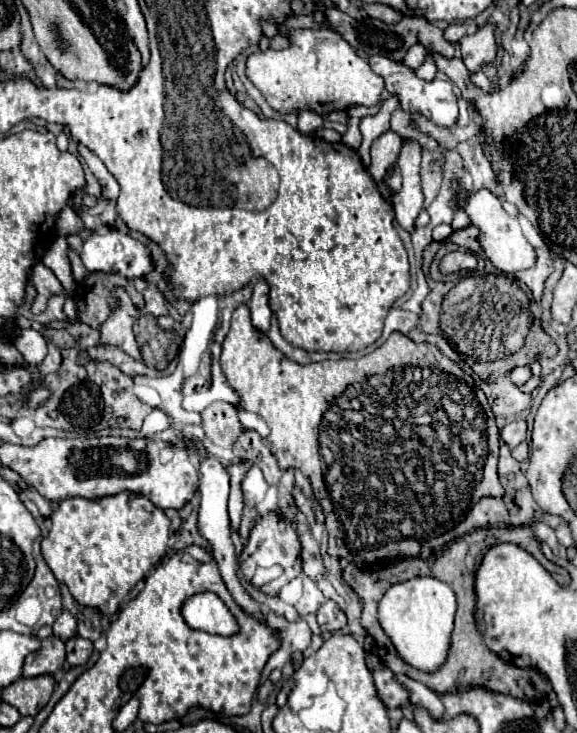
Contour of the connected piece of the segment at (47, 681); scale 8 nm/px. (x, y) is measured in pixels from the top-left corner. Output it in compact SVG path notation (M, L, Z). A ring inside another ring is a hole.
M35 676L19 678L11 686L1 690L3 702L19 708L21 716L35 716L51 698L55 688L53 676Z

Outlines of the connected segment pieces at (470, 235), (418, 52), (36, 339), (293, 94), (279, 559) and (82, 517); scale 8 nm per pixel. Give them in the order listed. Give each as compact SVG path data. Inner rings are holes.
M469 226L469 228L463 228L463 230L453 232L453 234L447 238L447 242L453 242L453 244L457 244L457 246L461 246L461 248L473 252L473 254L483 254L481 244L477 242L477 238L479 238L477 226Z
M415 44L409 52L407 52L407 56L405 56L405 66L409 66L411 70L417 70L423 62L425 62L425 56L427 56L427 50L421 46L421 44Z
M18 328L12 343L31 366L37 366L47 354L47 340L39 330Z
M291 28L287 32L289 48L283 50L267 49L257 51L247 58L247 76L249 80L261 90L265 100L271 104L271 108L279 112L299 112L299 110L313 110L321 116L327 116L329 112L347 110L349 106L375 106L381 98L381 90L385 88L385 82L381 76L377 76L369 62L359 58L357 52L331 28Z
M267 514L267 516L259 518L255 528L251 530L249 542L243 548L243 554L239 556L239 568L241 568L243 576L247 580L251 580L259 564L279 564L283 568L283 574L275 582L261 588L261 592L265 592L269 596L277 596L279 590L287 582L291 582L293 578L297 578L301 574L301 556L299 554L301 554L301 544L299 544L299 538L297 538L297 532L295 532L293 524L289 520L285 520L285 518L279 518L277 514Z
M121 492L115 496L107 496L101 500L85 500L85 498L69 498L59 504L59 508L51 516L51 532L41 542L41 552L55 574L61 580L71 596L87 608L99 610L103 616L115 618L123 600L131 594L139 580L151 574L163 556L169 550L169 518L163 510L155 508L147 498L133 496L129 492Z

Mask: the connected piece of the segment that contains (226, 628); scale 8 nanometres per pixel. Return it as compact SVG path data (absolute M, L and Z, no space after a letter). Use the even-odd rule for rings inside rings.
M199 592L188 598L181 606L181 616L189 628L209 634L231 636L239 630L229 608L213 592Z

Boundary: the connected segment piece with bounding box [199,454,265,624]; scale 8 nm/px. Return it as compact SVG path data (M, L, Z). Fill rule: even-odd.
M199 454L199 468L201 468L201 508L199 508L199 532L203 538L209 540L211 550L213 550L213 558L219 564L223 582L227 586L227 590L231 592L233 600L255 620L265 624L265 614L261 610L261 606L247 594L247 590L243 588L239 574L237 574L237 556L231 544L231 530L229 530L229 516L227 516L227 496L229 496L229 474L225 472L225 468L211 458L205 458L203 454Z

